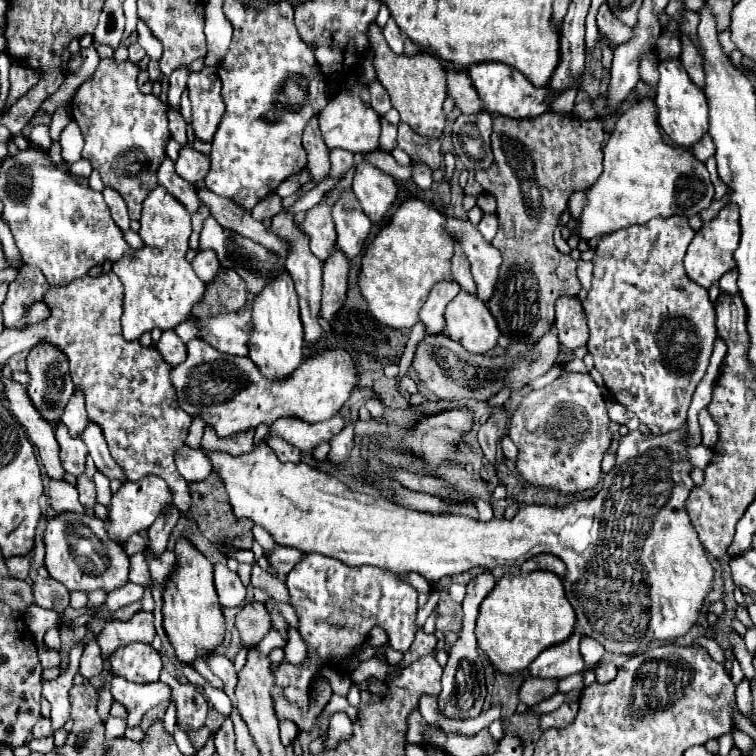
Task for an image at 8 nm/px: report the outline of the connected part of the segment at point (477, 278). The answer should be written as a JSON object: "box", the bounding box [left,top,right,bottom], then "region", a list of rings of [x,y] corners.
{"box":[446,218,502,304],"region":[[[446,218],[446,228],[450,230],[452,238],[460,242],[462,250],[470,260],[472,276],[478,288],[476,296],[484,304],[488,304],[490,296],[494,294],[494,284],[498,282],[498,268],[502,264],[500,252],[490,242],[486,242],[478,232],[478,228],[468,220]]]}

